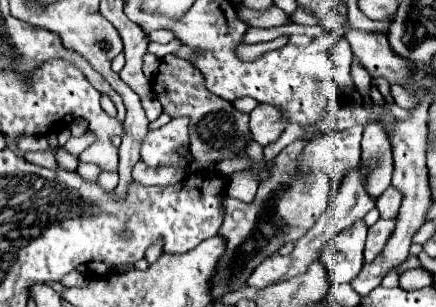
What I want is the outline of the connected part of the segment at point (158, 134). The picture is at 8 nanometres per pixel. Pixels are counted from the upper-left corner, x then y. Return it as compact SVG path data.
M177 118L159 130L153 130L141 142L141 160L149 166L187 166L183 150L189 150L189 120Z

